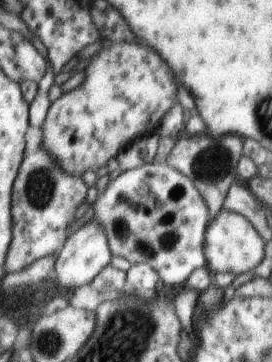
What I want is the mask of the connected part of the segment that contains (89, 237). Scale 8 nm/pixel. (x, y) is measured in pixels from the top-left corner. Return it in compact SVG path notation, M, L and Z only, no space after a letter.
M94 218L71 236L64 251L58 257L55 279L59 289L76 291L87 284L93 285L93 281L108 268L112 258L114 256L108 234L103 225L98 225Z

